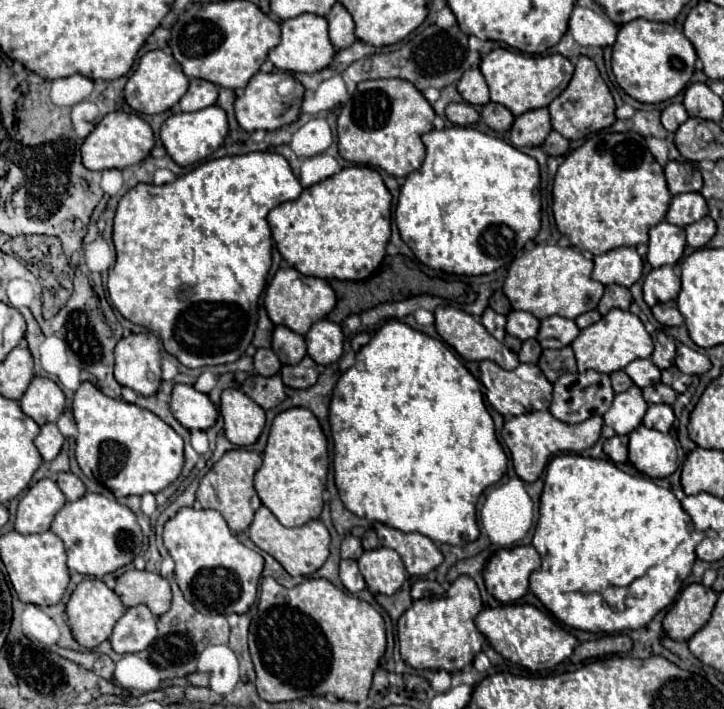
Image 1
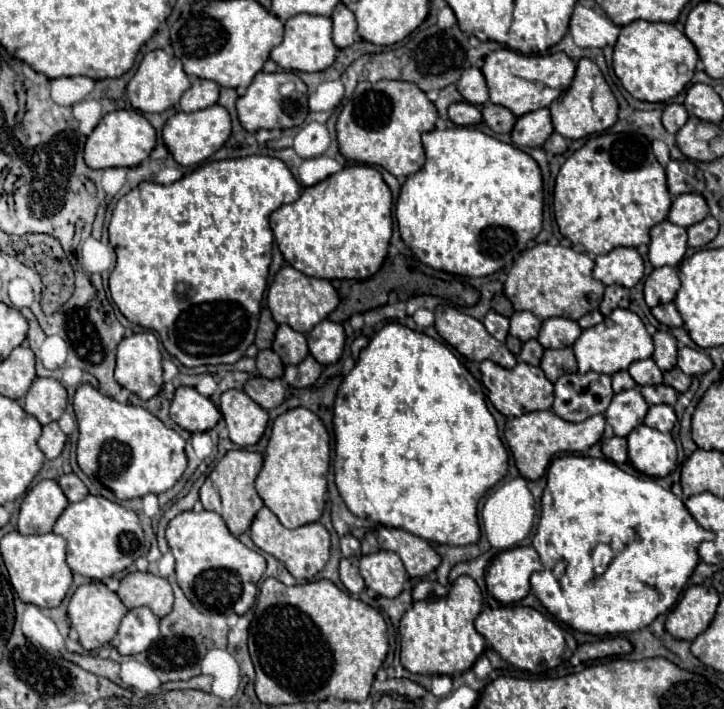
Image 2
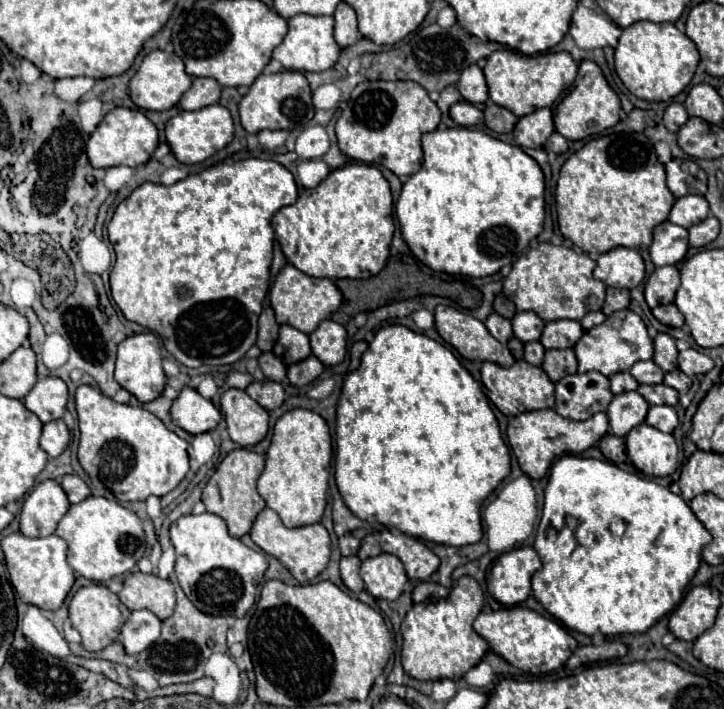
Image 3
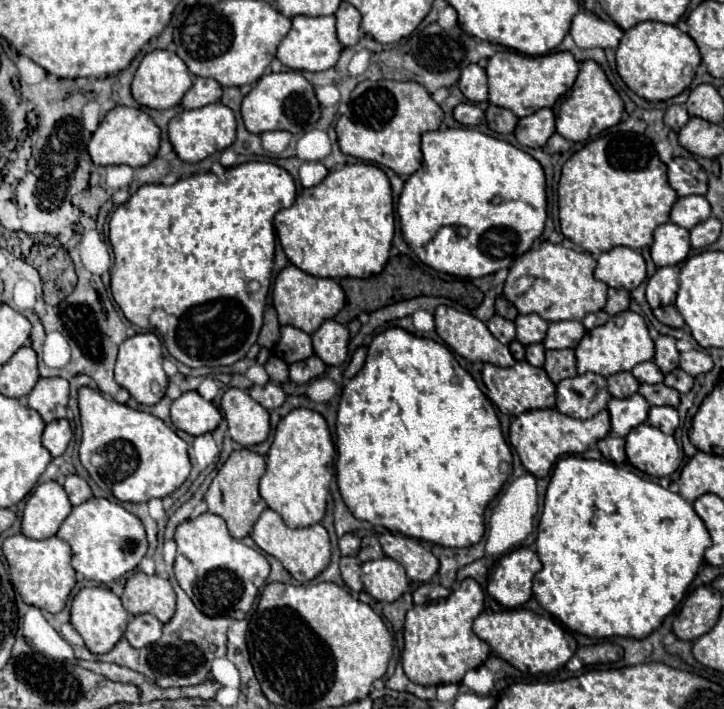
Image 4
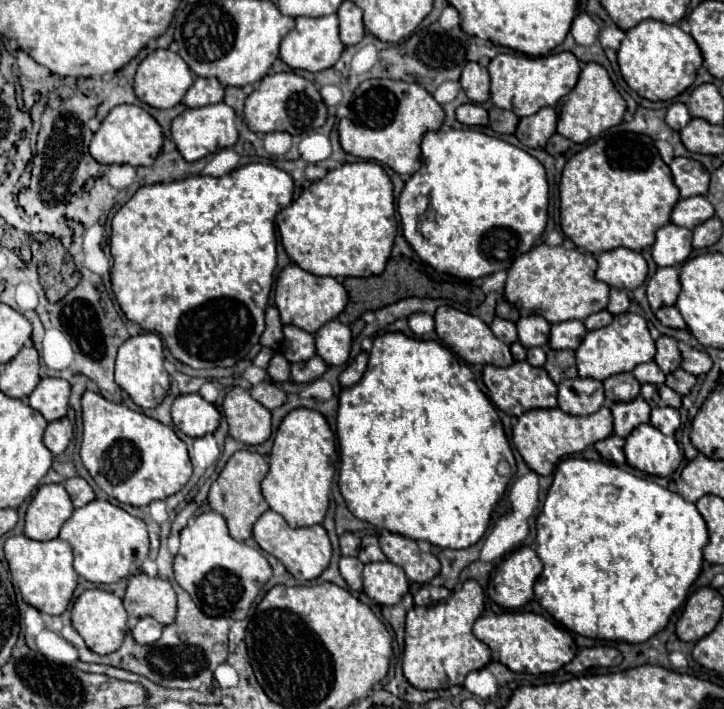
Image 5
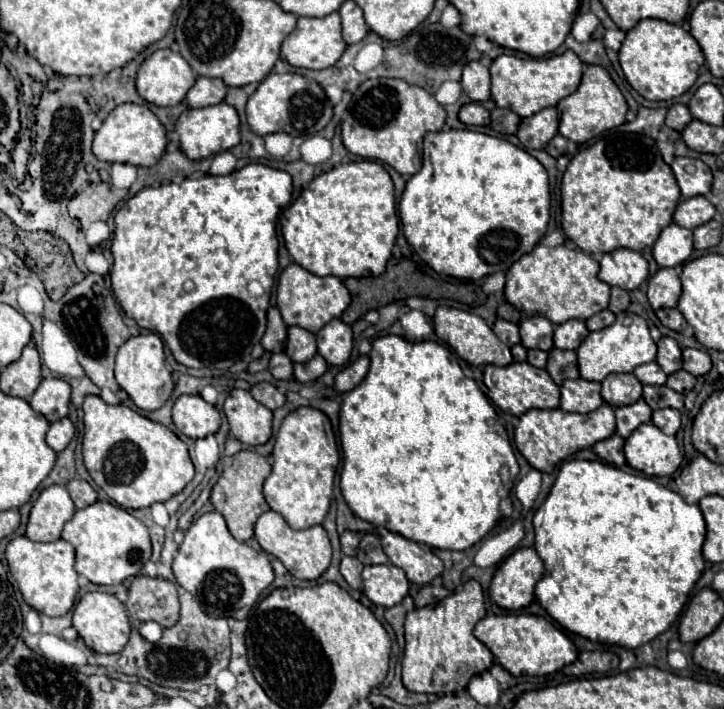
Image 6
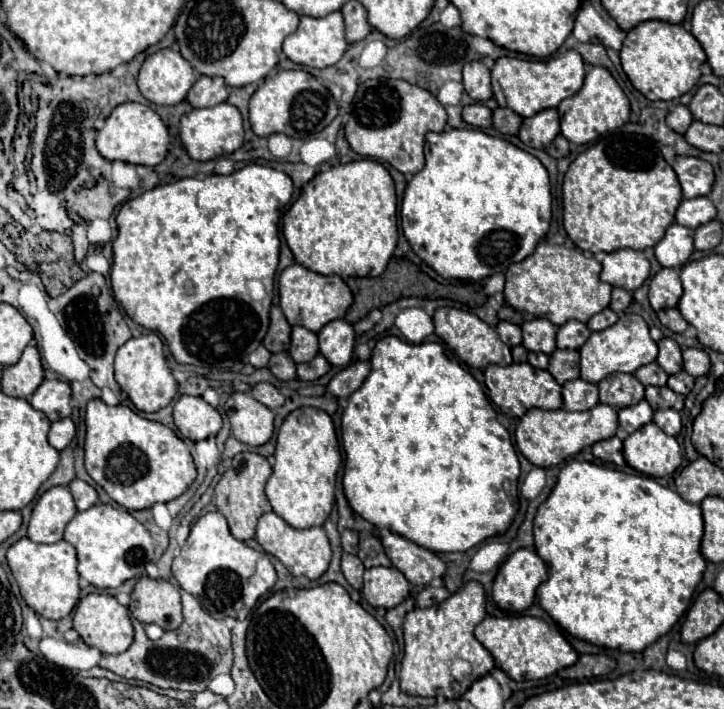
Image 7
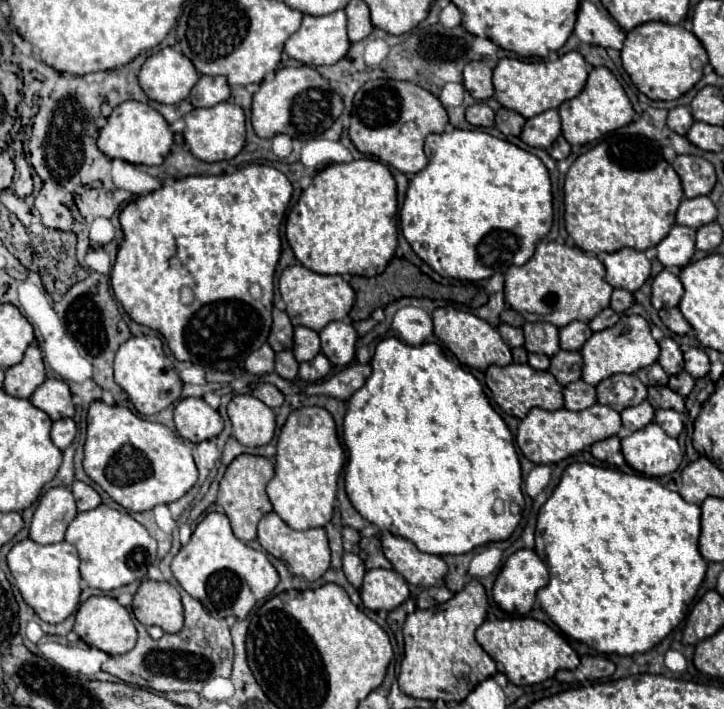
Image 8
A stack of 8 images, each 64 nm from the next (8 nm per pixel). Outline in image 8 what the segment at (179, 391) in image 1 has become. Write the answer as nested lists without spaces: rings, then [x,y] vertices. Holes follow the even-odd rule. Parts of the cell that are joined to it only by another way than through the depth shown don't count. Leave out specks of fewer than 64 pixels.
[[[182,398],[174,408],[174,424],[178,434],[190,442],[214,438],[224,428],[222,416],[202,398]]]

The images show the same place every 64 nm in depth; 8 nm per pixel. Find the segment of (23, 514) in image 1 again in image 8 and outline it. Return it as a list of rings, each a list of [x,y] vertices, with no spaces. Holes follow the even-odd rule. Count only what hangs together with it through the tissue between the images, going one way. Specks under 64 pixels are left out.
[[[58,486],[42,494],[30,524],[30,540],[36,544],[56,544],[64,540],[64,532],[78,514],[74,496],[68,488]]]

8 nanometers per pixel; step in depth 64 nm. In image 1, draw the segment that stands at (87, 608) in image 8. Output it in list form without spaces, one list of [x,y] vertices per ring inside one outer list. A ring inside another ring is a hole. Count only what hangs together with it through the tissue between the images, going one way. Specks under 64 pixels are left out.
[[[88,578],[88,580],[80,582],[74,588],[74,592],[72,592],[72,596],[70,596],[68,604],[66,604],[68,626],[72,630],[72,636],[84,648],[96,648],[100,642],[108,640],[110,634],[112,634],[112,628],[114,628],[116,620],[124,612],[126,612],[126,606],[118,598],[118,594],[114,590],[110,590],[102,580],[96,580],[96,578]]]

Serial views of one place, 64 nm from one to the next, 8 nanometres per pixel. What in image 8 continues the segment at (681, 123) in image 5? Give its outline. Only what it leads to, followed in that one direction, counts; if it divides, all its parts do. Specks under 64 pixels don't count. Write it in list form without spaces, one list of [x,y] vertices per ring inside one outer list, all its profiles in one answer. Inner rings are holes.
[[[676,106],[668,114],[668,128],[672,128],[676,134],[684,136],[690,130],[692,122],[694,122],[694,118],[686,106]]]

